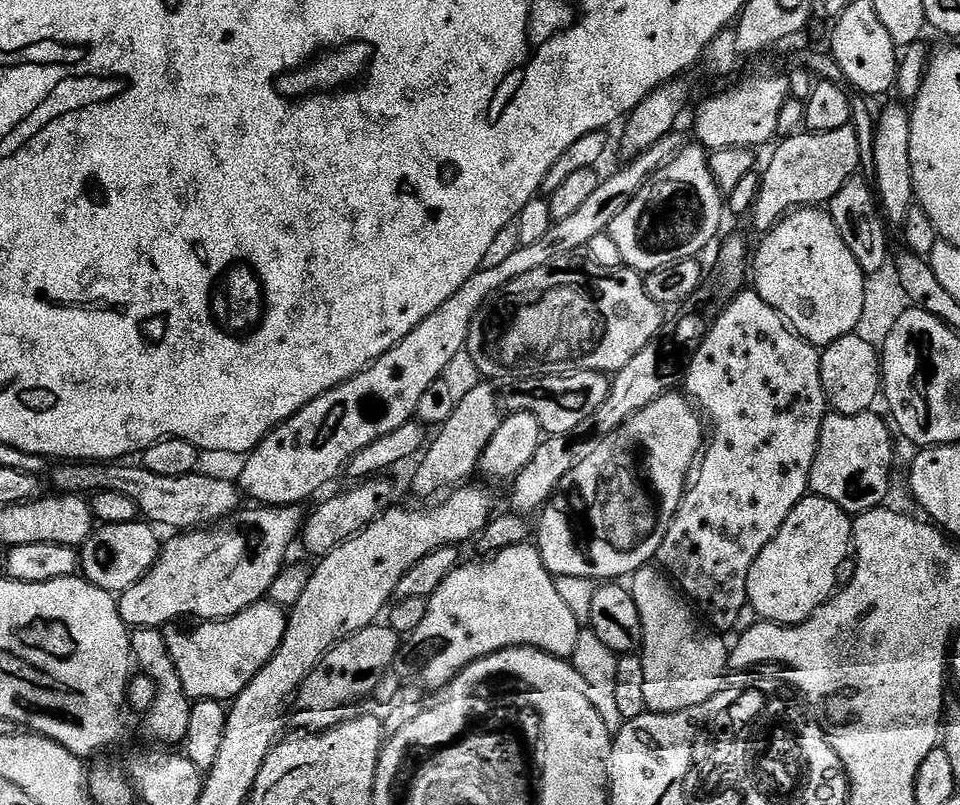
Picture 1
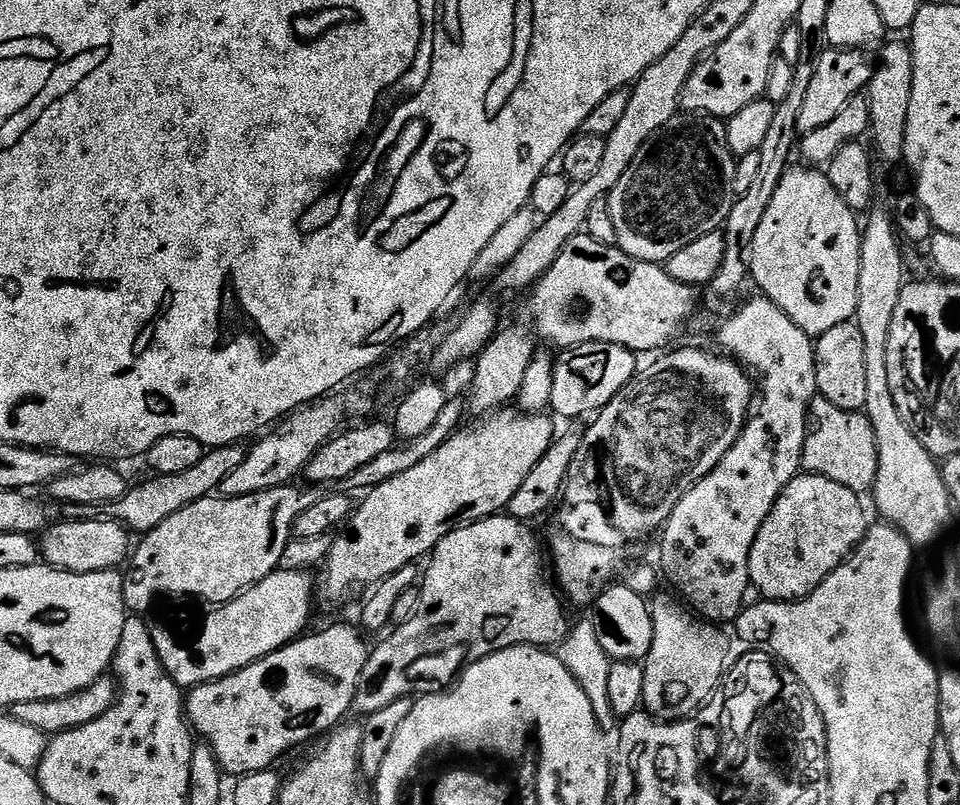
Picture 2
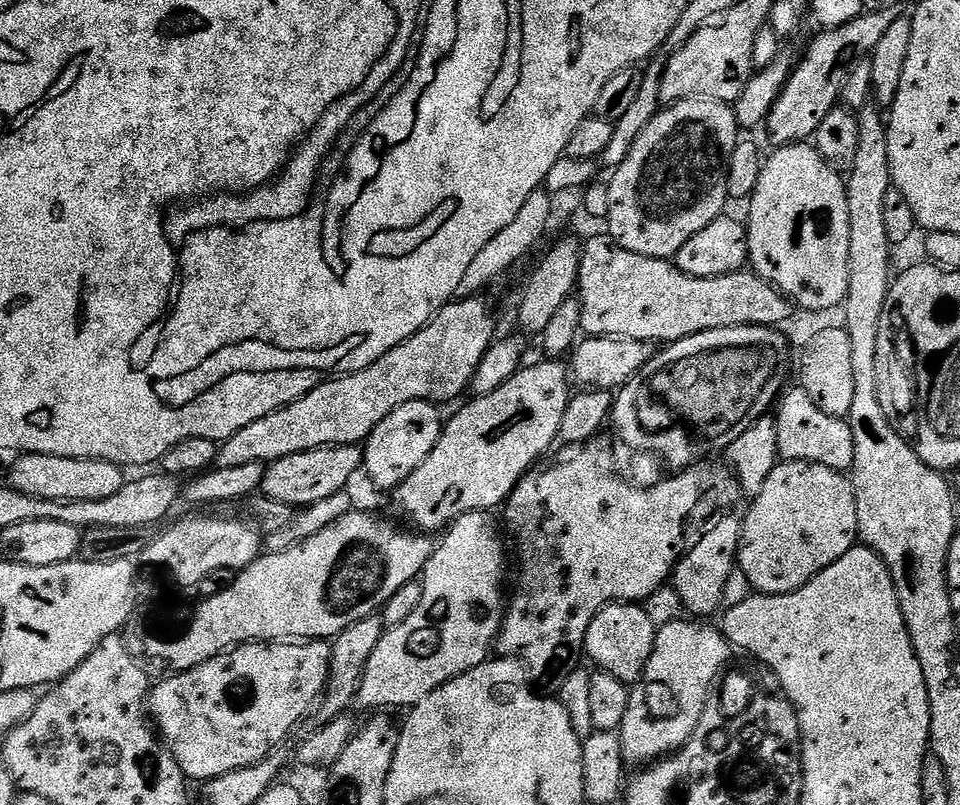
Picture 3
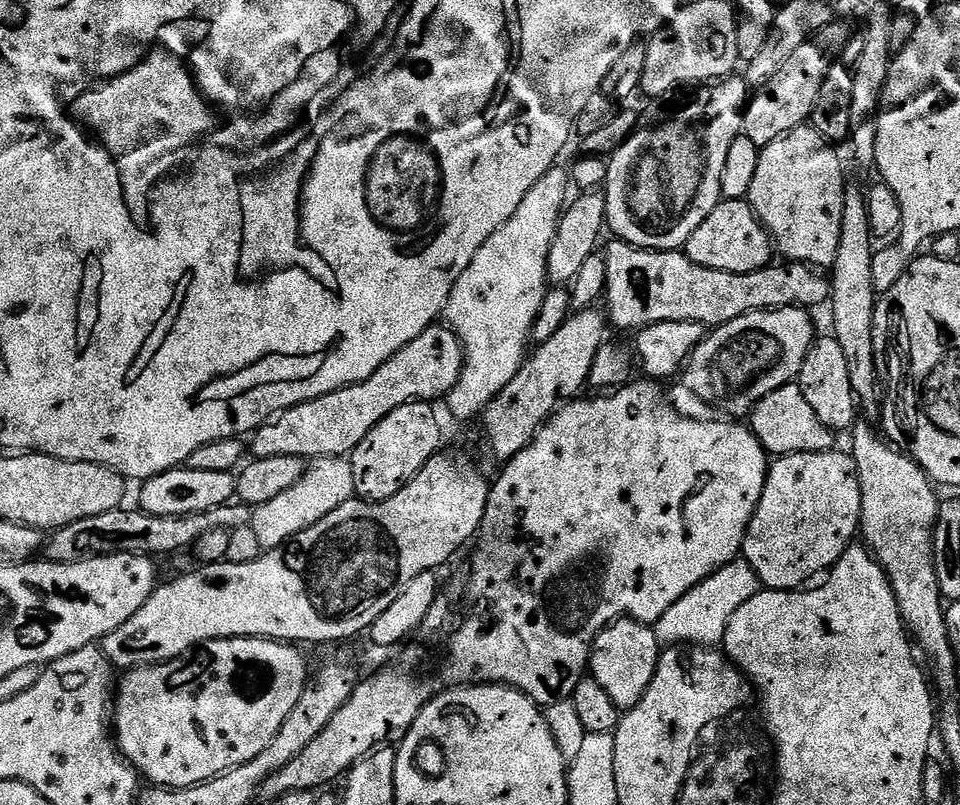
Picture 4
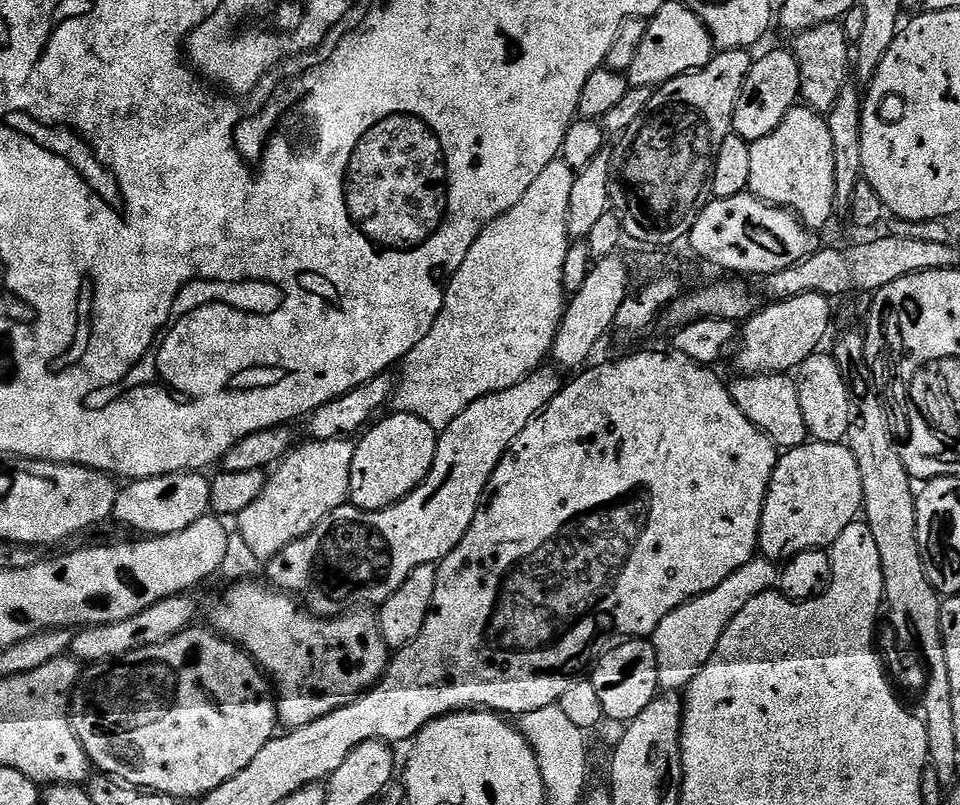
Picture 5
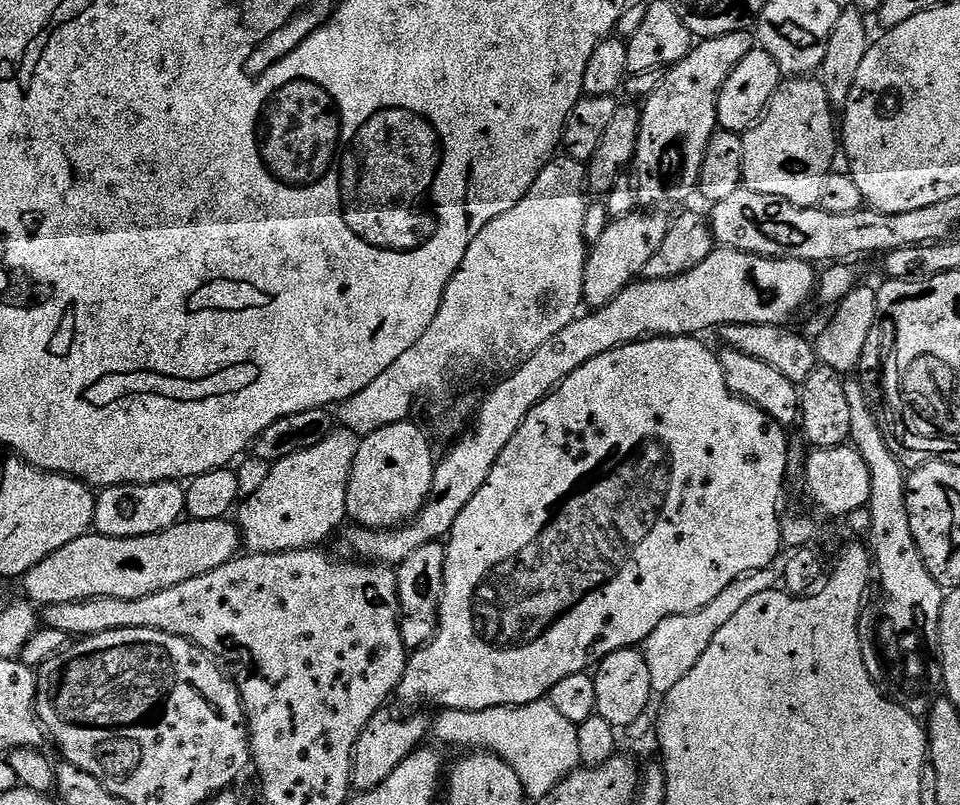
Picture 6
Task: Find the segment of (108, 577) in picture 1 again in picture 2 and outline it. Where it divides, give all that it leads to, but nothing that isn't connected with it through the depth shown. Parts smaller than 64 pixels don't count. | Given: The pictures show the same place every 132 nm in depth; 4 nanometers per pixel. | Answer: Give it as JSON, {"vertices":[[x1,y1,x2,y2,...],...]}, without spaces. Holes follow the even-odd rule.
{"vertices":[[101,518,98,520,69,520,64,524,53,523,43,533,38,544,38,552,43,563,51,568,59,568,62,572,107,572,119,569,129,559,130,533,123,524,114,520]]}

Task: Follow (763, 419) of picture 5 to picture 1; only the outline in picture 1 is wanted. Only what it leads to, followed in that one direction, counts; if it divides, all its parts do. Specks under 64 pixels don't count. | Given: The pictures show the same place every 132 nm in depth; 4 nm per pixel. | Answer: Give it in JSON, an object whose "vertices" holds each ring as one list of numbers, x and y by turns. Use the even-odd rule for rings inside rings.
{"vertices":[[876,410,829,411,822,422,816,457,808,479,809,489,815,495,830,498,845,510,851,509,855,500,886,495,888,483,892,480,892,459,896,456,890,424,889,428]]}

